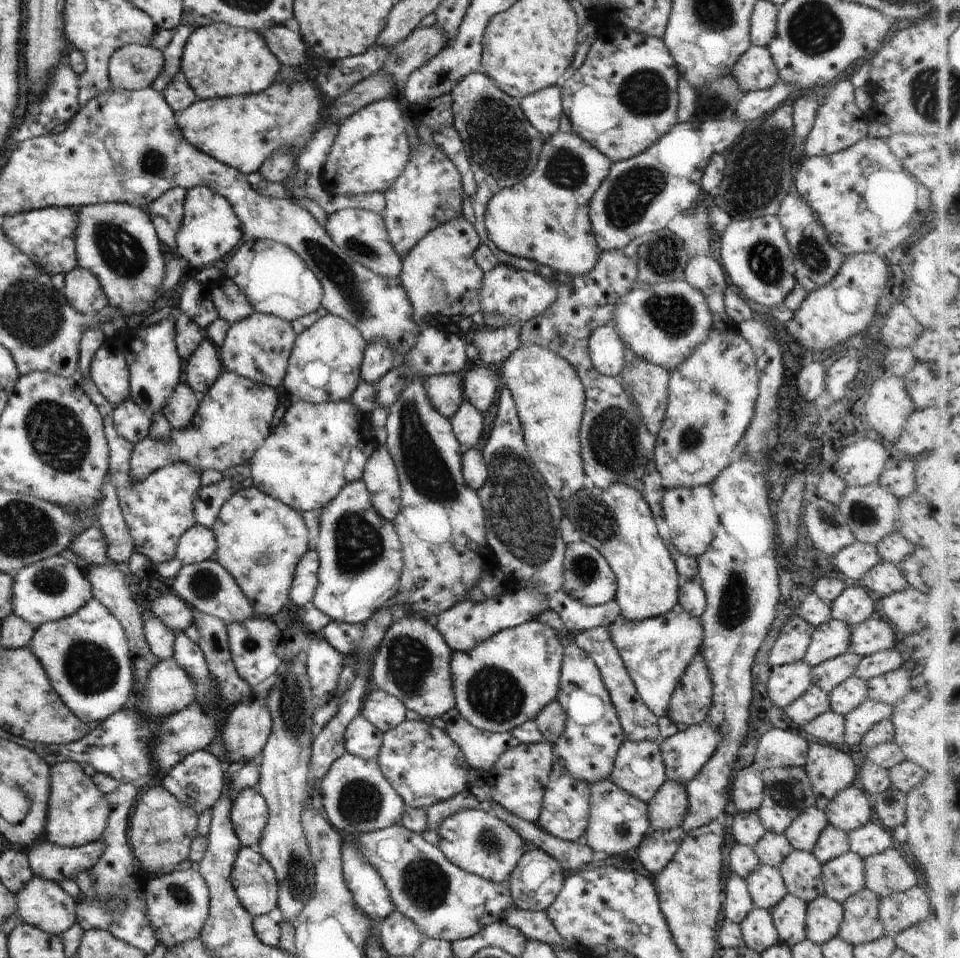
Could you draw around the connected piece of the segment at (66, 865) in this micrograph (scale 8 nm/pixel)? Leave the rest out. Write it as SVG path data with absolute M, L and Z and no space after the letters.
M45 839L35 841L26 849L26 858L33 876L60 884L63 880L73 880L90 870L104 854L104 840L86 844L79 848L57 846Z

